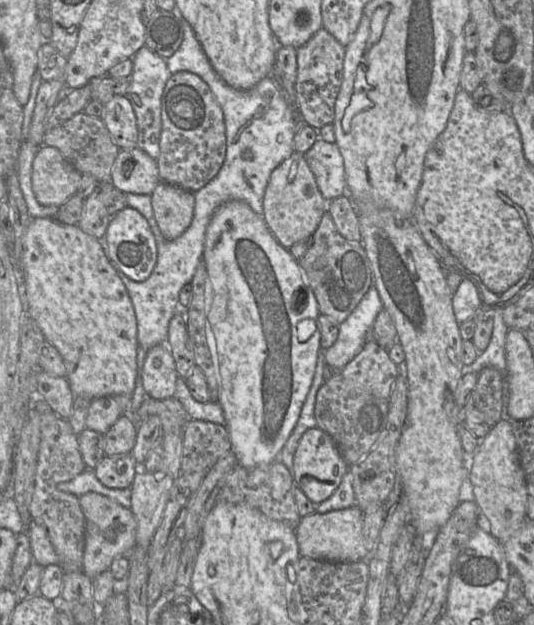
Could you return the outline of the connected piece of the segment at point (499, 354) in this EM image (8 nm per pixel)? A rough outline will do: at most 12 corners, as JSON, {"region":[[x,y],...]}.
{"region":[[503,308],[491,310],[493,333],[485,351],[463,367],[479,374],[486,367],[506,376],[505,340],[508,327]]}

